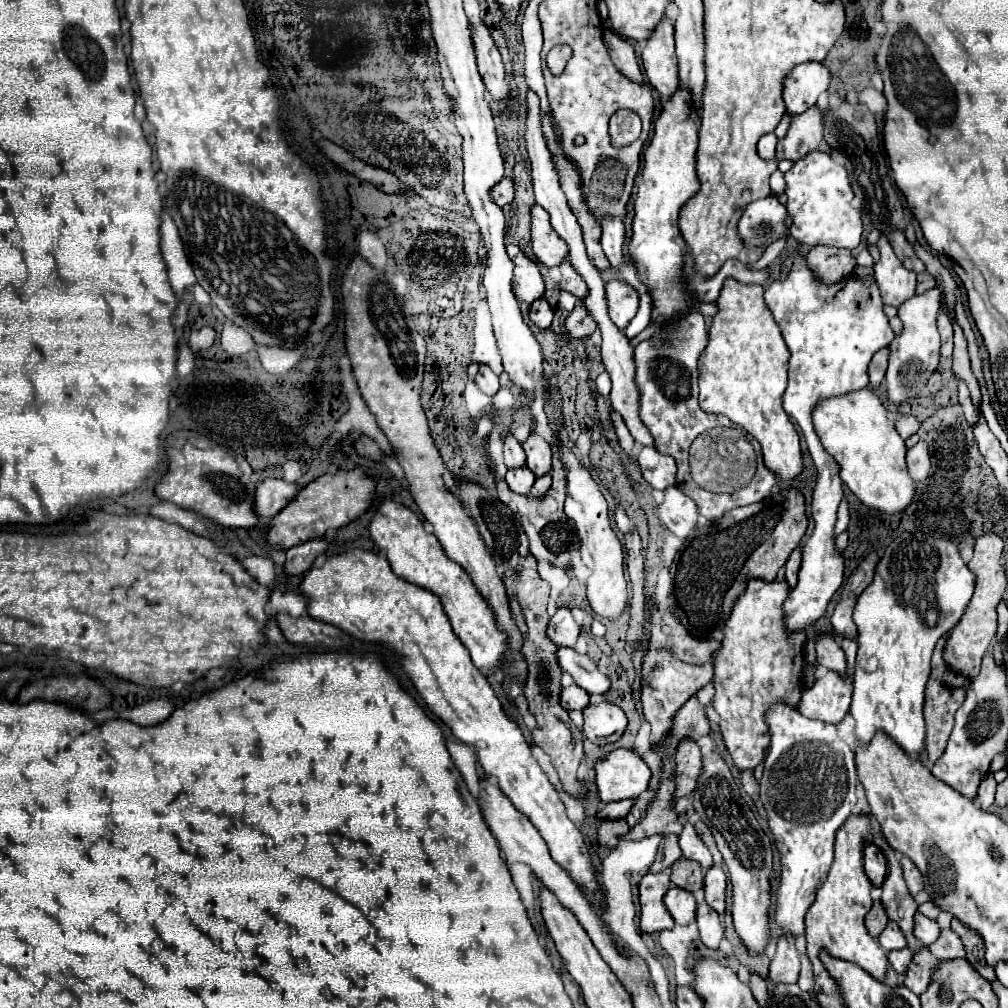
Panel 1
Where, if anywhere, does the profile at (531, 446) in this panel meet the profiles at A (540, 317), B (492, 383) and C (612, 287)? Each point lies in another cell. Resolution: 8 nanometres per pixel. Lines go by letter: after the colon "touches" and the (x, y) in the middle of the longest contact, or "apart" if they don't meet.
A: apart
B: apart
C: apart

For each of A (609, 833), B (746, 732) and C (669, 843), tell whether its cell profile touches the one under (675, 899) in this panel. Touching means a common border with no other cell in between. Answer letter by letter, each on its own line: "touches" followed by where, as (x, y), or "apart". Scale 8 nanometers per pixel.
A: apart
B: apart
C: apart

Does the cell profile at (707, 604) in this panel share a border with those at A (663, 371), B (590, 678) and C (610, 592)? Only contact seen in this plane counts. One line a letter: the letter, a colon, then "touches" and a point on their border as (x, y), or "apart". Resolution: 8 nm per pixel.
A: touches (759, 501)
B: apart
C: apart

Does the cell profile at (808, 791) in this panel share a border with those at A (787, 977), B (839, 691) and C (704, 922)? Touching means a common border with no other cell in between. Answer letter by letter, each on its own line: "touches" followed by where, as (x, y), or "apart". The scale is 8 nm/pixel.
A: touches (789, 932)
B: touches (814, 720)
C: apart

